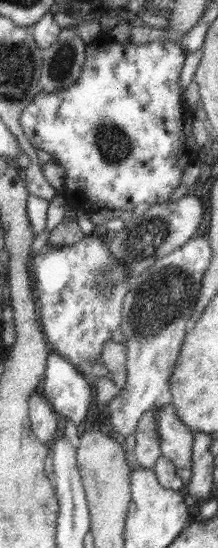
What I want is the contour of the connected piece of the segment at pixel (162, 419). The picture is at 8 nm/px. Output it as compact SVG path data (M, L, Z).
M173 403L160 406L156 412L156 431L161 454L176 466L177 474L188 483L192 473L192 444L194 433L177 416Z

